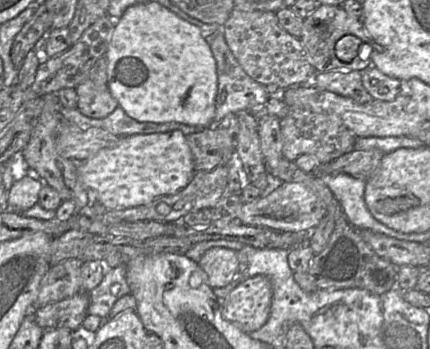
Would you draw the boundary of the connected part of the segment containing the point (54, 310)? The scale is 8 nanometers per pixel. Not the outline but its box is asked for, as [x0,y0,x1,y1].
[35,291,88,331]

